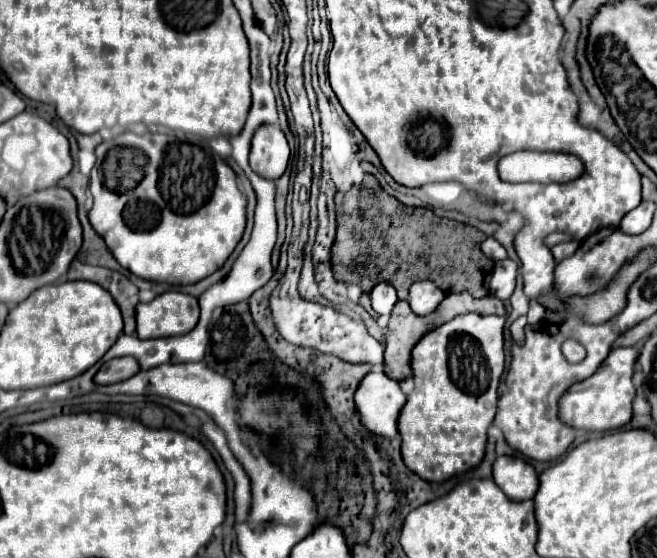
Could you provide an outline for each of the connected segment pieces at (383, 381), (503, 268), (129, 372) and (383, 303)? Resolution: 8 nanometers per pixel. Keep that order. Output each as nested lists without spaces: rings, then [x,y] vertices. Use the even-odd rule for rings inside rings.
[[[384,372],[366,374],[356,390],[354,402],[368,430],[382,436],[398,436],[398,416],[406,404],[406,396],[396,380]]]
[[[510,258],[496,262],[492,280],[490,280],[490,292],[492,296],[500,298],[500,300],[508,300],[516,288],[516,262],[512,262]]]
[[[122,356],[122,358],[114,358],[114,360],[104,362],[100,366],[98,374],[94,376],[94,382],[96,384],[114,384],[114,382],[128,380],[138,372],[140,372],[138,360],[132,356]]]
[[[386,282],[376,286],[372,292],[370,292],[370,298],[372,298],[372,308],[376,314],[384,314],[388,316],[396,304],[396,290],[392,290],[392,286],[388,286]]]

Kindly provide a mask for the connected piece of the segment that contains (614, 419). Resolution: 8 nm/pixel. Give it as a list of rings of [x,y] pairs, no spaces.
[[[614,348],[590,378],[570,386],[564,398],[560,400],[562,422],[592,432],[606,432],[628,424],[632,418],[632,400],[636,396],[636,386],[632,382],[632,376],[638,352],[640,352],[638,348]]]

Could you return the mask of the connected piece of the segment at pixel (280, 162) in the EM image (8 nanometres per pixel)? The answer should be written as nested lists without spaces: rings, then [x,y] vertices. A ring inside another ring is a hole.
[[[274,124],[256,128],[250,146],[250,168],[268,180],[278,180],[288,164],[290,148],[282,130]]]

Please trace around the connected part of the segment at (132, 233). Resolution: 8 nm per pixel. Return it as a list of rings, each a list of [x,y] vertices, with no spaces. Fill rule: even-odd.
[[[124,132],[102,142],[96,148],[96,158],[90,178],[94,204],[88,218],[122,268],[144,280],[194,284],[216,272],[228,260],[246,226],[246,198],[236,186],[234,170],[210,150],[206,138],[196,134]]]

